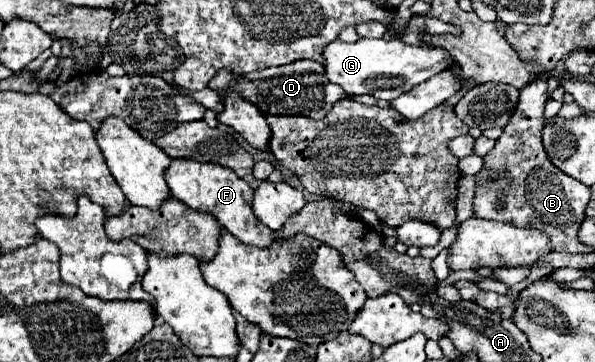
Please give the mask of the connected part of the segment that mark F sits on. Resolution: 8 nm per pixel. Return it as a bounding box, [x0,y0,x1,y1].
[165,158,277,248]

